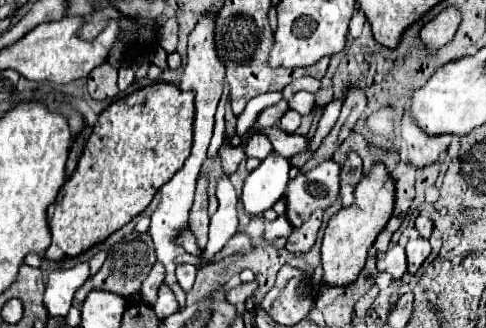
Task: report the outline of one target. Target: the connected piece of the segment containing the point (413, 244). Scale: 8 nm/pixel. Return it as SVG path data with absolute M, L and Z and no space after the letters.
M424 237L410 239L406 245L406 255L408 255L408 273L416 273L418 267L426 261L430 255L430 243Z

